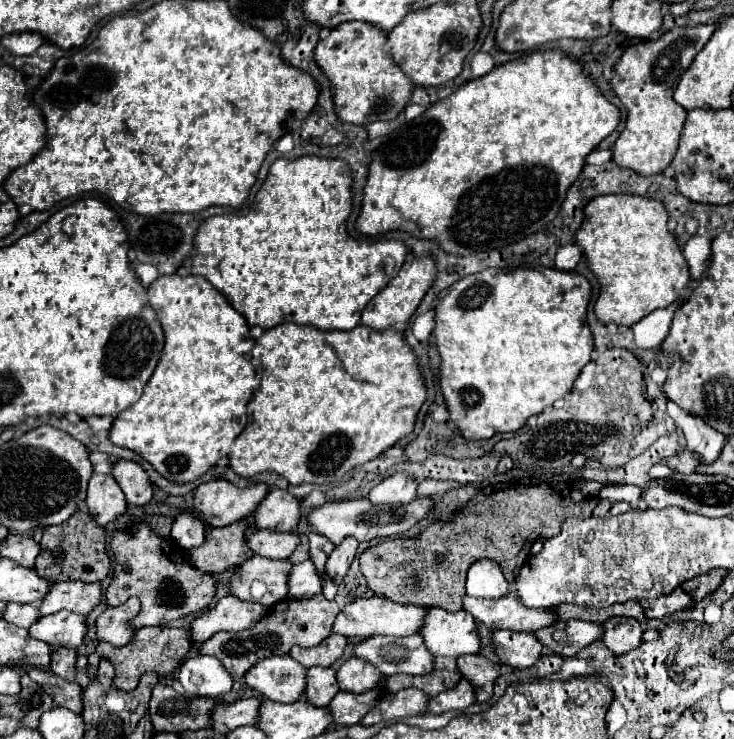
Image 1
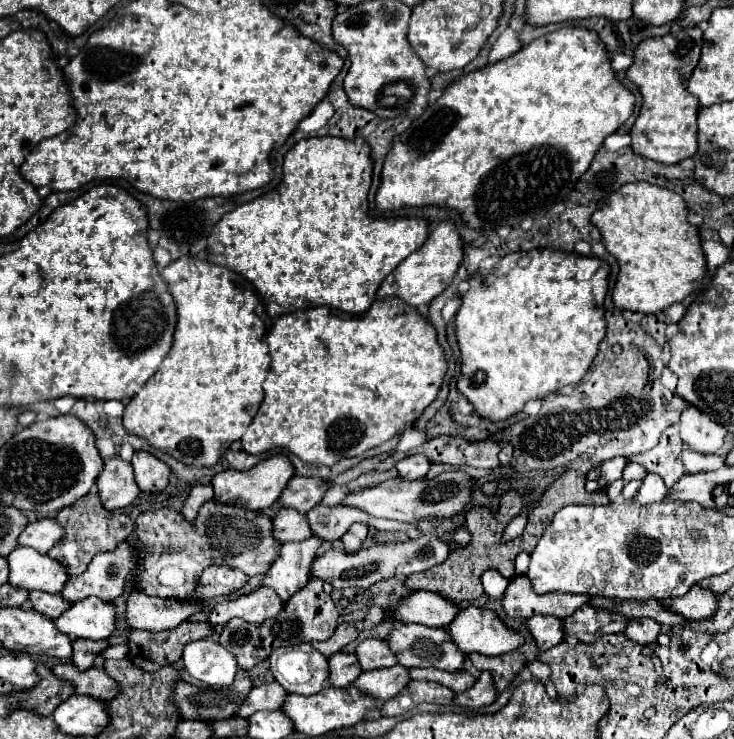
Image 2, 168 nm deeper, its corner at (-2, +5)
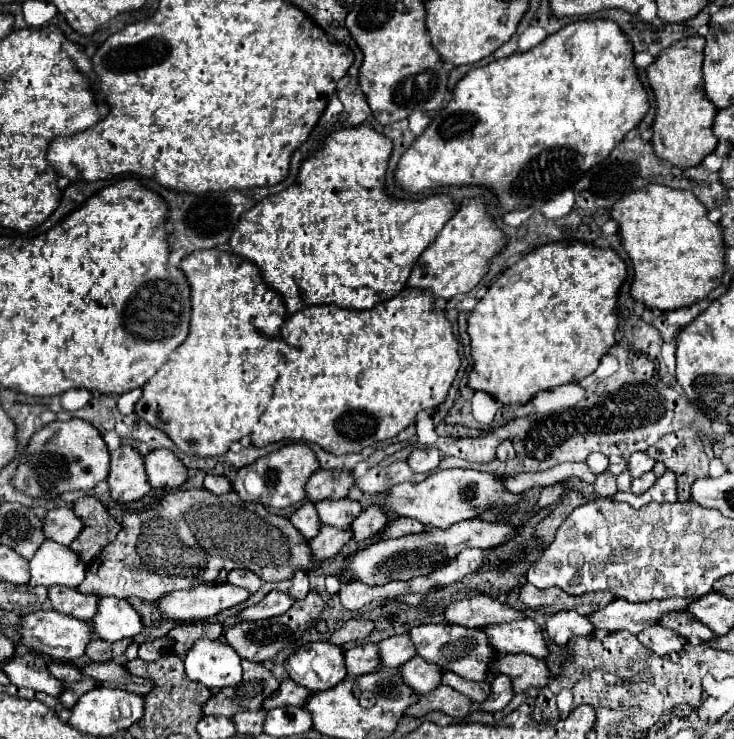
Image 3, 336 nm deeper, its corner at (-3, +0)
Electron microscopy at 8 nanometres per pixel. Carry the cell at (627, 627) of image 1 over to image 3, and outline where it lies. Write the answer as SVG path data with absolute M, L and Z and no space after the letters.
M651 624L643 632L639 632L637 640L641 640L641 644L645 644L645 648L649 648L651 652L655 652L659 656L665 656L669 652L681 652L681 648L683 648L681 636L675 634L673 630L661 628L659 624Z

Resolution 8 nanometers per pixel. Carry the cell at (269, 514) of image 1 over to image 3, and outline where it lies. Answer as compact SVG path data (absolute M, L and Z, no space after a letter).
M317 470L305 484L307 500L317 504L321 500L341 500L353 486L349 470Z

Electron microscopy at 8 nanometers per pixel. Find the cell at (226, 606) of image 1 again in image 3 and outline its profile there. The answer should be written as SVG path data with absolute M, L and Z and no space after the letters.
M271 590L259 604L249 606L245 610L239 612L239 620L245 622L253 622L253 620L265 620L265 618L273 618L273 616L281 616L291 608L293 600L279 590Z

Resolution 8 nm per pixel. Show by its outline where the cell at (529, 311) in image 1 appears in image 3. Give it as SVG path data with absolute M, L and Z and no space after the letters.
M567 240L565 242L553 242L553 244L539 246L533 252L525 254L517 264L509 266L495 282L491 282L487 294L477 302L475 310L471 312L471 316L467 320L467 324L469 324L467 334L471 338L471 358L473 358L473 370L469 374L469 388L473 388L475 392L487 392L501 404L527 404L537 392L553 390L553 388L563 386L563 384L581 382L583 378L593 374L601 356L607 354L607 350L615 344L617 294L619 294L619 288L625 280L625 274L627 274L627 266L613 250L609 250L609 248L601 250L601 248L595 248L593 244L583 244L583 242L567 242Z

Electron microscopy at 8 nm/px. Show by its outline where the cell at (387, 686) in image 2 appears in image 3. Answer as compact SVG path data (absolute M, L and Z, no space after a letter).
M415 656L409 662L405 662L403 666L399 666L397 674L417 694L427 694L427 692L435 690L441 684L441 668L435 666L435 664L425 662L419 656Z

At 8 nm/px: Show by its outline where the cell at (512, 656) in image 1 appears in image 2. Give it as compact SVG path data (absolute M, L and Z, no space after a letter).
M534 615L528 619L528 629L540 651L558 645L564 639L564 621L554 615Z

